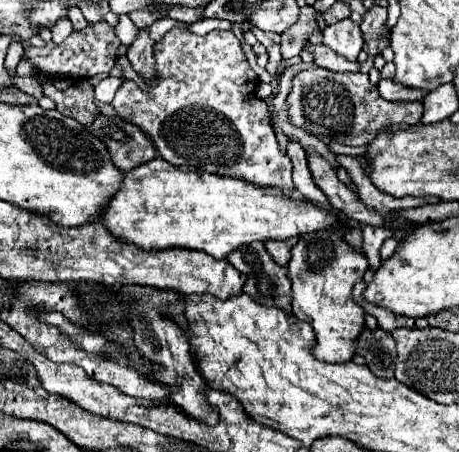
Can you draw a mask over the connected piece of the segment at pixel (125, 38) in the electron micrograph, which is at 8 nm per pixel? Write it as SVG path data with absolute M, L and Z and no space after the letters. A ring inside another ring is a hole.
M120 15L120 17L118 17L118 25L116 25L116 35L118 35L118 39L120 39L122 43L130 45L130 43L134 41L136 33L138 33L138 27L134 27L134 23L130 21L130 17L128 17L128 15Z

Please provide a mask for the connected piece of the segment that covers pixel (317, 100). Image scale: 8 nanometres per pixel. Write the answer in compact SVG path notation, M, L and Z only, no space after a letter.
M322 67L300 71L292 81L288 95L290 121L306 131L318 135L324 143L338 141L342 145L362 147L374 141L382 129L400 123L418 123L422 117L420 101L386 101L378 95L376 85L368 81L364 73L332 73Z

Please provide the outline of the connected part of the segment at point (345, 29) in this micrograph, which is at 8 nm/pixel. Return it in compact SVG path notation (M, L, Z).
M348 17L348 19L342 19L334 25L328 25L324 31L322 31L324 39L322 43L326 47L330 47L332 51L336 51L338 55L346 57L348 61L356 61L358 59L358 53L362 51L362 33L360 33L360 27Z

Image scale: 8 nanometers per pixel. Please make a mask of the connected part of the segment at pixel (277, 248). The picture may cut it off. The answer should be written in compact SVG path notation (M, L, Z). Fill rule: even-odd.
M314 231L298 239L270 241L266 251L280 265L286 265L288 259L288 277L292 281L292 309L294 315L302 321L308 321L316 333L314 355L320 361L350 361L354 355L354 339L364 327L364 309L354 303L352 289L364 277L368 261L362 253L352 249L338 231ZM292 249L292 257L290 257Z

